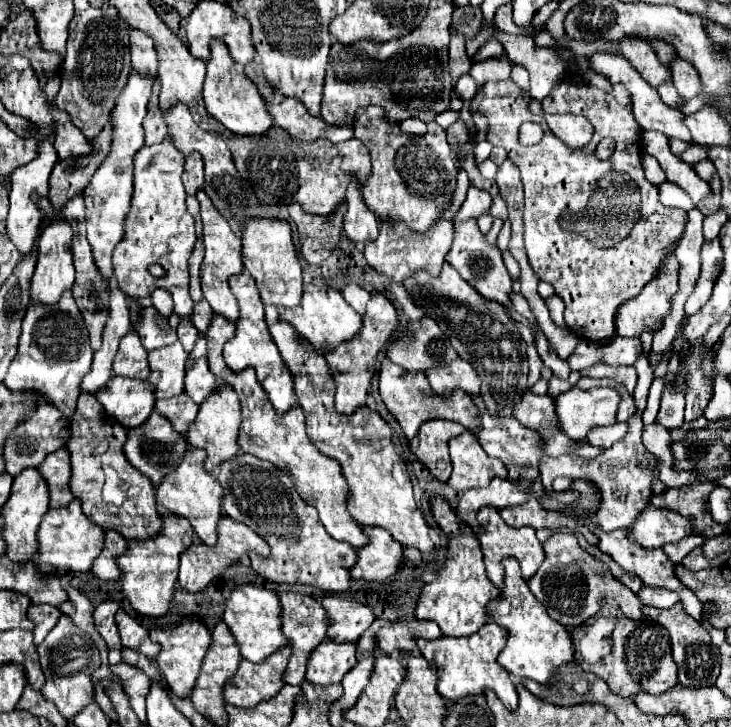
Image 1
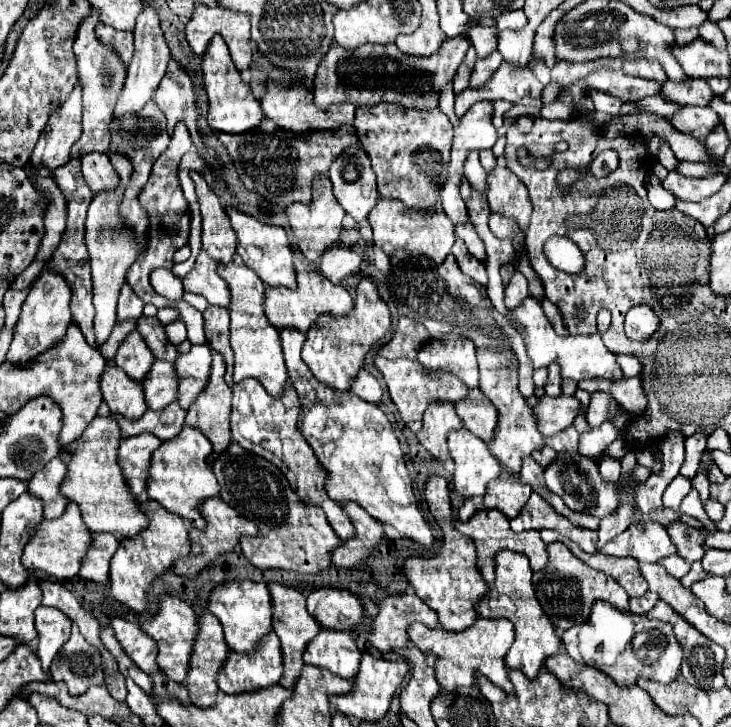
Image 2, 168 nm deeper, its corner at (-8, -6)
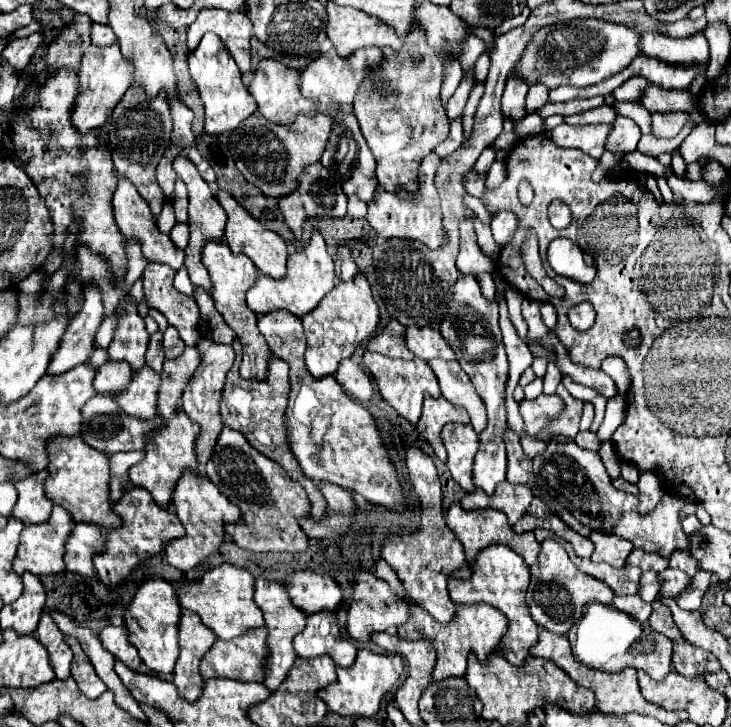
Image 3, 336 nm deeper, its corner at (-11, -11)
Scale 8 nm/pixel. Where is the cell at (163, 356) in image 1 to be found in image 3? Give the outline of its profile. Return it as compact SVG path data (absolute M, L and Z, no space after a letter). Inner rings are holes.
M143 367L135 373L131 387L127 389L125 395L117 399L117 403L123 411L127 411L127 415L133 415L137 419L155 419L159 415L157 409L159 385L161 385L159 373L151 371L149 367Z

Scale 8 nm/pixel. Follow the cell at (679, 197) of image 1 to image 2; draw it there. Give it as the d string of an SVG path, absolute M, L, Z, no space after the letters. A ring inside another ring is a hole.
M654 172L648 174L646 180L646 188L648 188L648 200L656 210L670 210L676 204L676 198L672 194L668 194L668 190L664 190L662 182L656 178Z

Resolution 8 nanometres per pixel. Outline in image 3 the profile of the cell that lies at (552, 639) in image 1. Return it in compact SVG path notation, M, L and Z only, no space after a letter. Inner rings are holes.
M491 545L483 549L481 555L477 555L471 567L473 567L473 579L469 581L453 579L451 581L451 587L449 587L451 601L457 605L487 603L499 609L501 613L505 613L505 617L509 619L509 631L507 631L507 637L503 637L501 641L501 655L513 667L521 667L529 657L529 649L539 641L539 625L533 621L529 613L529 605L525 601L529 575L531 575L529 565L525 565L523 559L507 545Z

